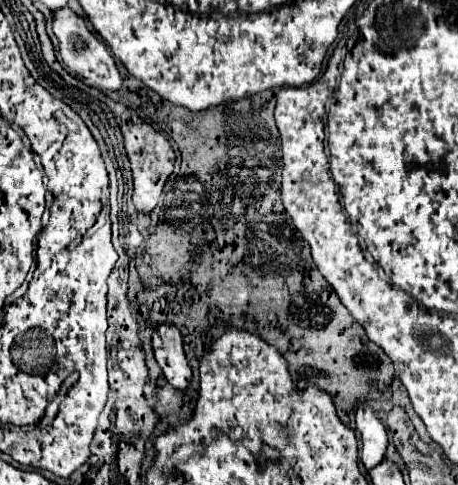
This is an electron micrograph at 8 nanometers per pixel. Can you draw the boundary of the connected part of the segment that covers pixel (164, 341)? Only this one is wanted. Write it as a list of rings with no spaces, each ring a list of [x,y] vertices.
[[[160,324],[152,334],[152,348],[166,380],[176,390],[186,390],[192,380],[192,368],[182,350],[182,336],[176,326]]]

